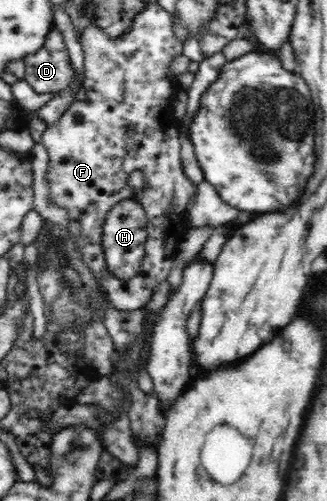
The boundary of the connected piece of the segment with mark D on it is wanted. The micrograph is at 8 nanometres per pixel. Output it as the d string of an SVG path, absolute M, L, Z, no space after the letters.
M52 30L46 35L43 46L24 60L24 80L39 94L58 94L73 81L73 68L63 36Z

